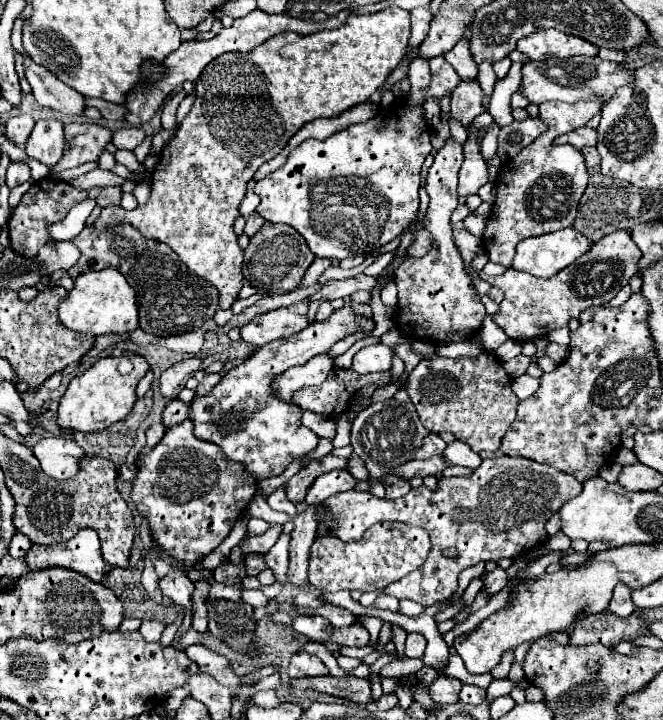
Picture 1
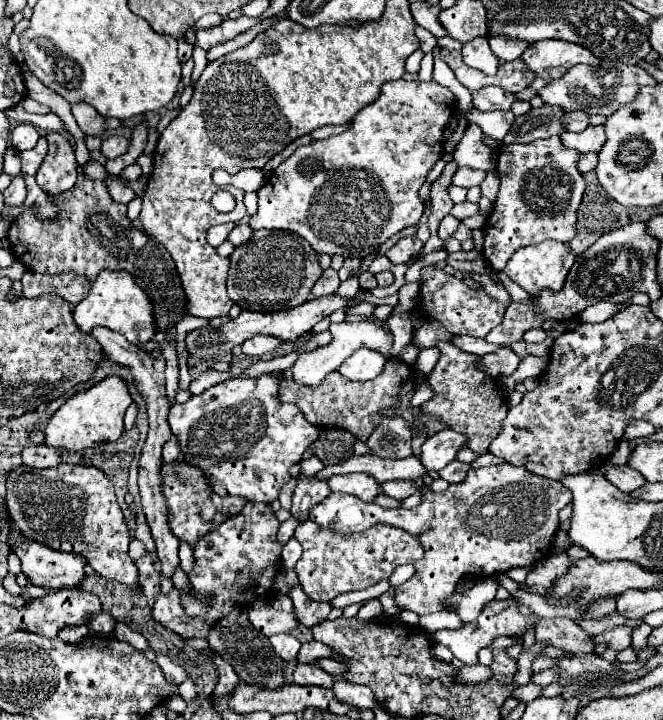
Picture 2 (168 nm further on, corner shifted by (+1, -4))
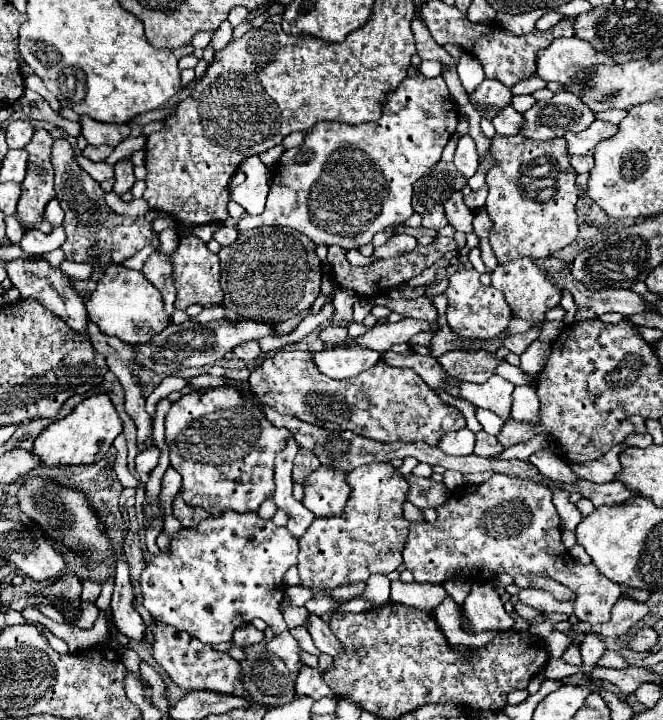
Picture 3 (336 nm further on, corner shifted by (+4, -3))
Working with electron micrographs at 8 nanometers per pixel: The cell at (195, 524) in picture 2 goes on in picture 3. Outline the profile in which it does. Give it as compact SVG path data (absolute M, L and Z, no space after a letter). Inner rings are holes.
M180 491L172 501L172 513L182 523L182 527L196 527L196 525L200 525L200 521L210 517L208 511L204 511L200 507L194 507L194 505L186 505Z

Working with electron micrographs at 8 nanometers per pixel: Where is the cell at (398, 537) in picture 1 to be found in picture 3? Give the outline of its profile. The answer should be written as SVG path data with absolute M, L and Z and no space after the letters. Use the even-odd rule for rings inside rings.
M368 463L360 469L348 473L350 499L346 503L342 517L315 518L306 533L300 537L300 553L298 553L298 575L304 587L308 587L314 597L328 595L332 589L340 585L364 583L370 575L380 573L388 575L402 565L402 551L408 537L408 521L402 515L402 505L408 493L408 481L388 463Z

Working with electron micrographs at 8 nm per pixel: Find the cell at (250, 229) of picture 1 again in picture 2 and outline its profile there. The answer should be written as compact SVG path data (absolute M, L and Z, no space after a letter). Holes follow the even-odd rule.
M239 222L227 236L227 240L233 244L233 246L241 246L243 242L247 242L251 238L251 228L247 226L247 222Z

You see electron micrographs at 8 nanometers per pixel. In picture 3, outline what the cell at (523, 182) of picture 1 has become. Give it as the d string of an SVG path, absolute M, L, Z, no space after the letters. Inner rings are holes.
M494 135L490 155L496 165L486 173L488 199L486 209L494 223L490 229L490 245L500 263L518 257L548 257L578 237L576 223L576 171L570 165L566 141L555 138L534 145L532 139L512 135ZM550 191L550 199L538 199L540 193Z

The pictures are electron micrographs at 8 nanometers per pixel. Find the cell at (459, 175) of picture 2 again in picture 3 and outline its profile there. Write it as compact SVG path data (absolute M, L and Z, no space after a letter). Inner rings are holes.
M462 135L454 153L454 165L460 173L464 173L464 179L470 179L478 169L478 153L476 145L470 139L470 135Z

